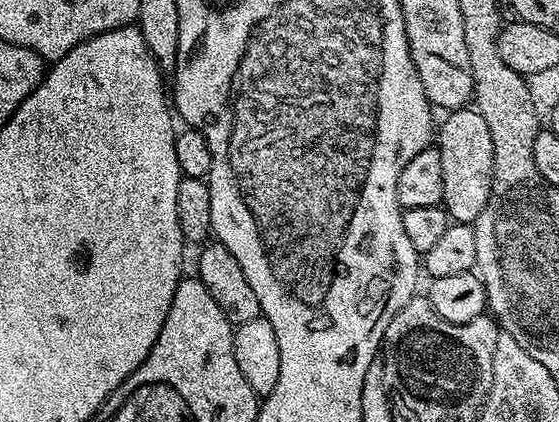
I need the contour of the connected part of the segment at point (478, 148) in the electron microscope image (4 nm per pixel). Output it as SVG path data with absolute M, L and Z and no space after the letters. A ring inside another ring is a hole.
M474 107L456 108L448 111L447 116L437 128L437 147L441 154L441 174L445 181L445 194L442 207L456 224L474 224L475 219L485 210L493 186L493 138L489 138L489 126L485 118Z

